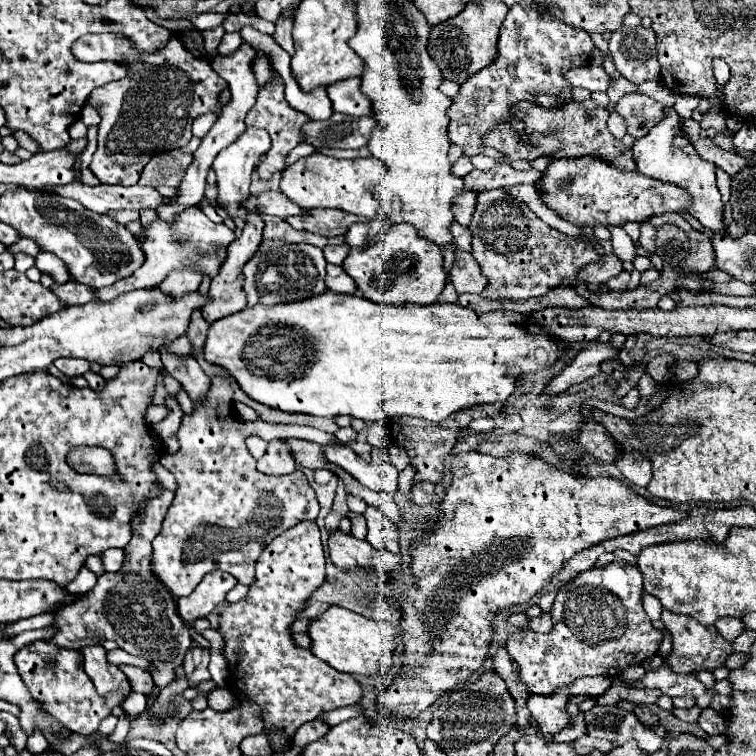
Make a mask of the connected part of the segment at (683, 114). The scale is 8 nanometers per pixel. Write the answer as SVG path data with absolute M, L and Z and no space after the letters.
M679 95L673 109L677 111L679 121L685 123L687 119L691 119L691 113L693 113L693 109L697 109L697 105L699 105L697 97L693 97L693 95Z

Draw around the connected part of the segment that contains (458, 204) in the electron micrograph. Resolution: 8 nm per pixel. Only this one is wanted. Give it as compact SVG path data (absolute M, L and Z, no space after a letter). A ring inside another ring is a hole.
M465 191L463 195L459 195L455 199L453 215L455 215L455 221L459 225L465 225L465 227L471 225L471 217L475 213L475 203L477 203L477 193L475 191Z

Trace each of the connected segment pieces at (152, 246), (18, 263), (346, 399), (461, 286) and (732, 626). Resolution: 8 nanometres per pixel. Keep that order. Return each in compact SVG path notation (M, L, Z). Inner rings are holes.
M189 207L183 213L179 213L173 223L151 225L151 229L145 229L141 247L147 255L147 261L131 277L117 281L109 287L101 287L101 289L93 289L93 287L75 283L75 281L67 281L63 285L53 285L51 291L59 297L59 301L63 305L83 305L95 297L99 301L111 301L113 297L119 297L133 289L157 287L171 271L179 271L179 269L195 269L197 273L213 279L223 265L223 261L219 261L219 257L217 257L217 249L227 249L233 239L235 239L235 233L227 225L217 225L211 219L207 219L207 215L199 207ZM205 257L215 257L215 259L205 259ZM193 259L201 259L201 261L193 261Z
M18 253L17 255L14 256L14 258L15 258L14 269L21 273L26 272L27 269L34 266L35 263L34 257L31 257L24 253Z
M323 293L323 297L313 297L311 301L295 301L287 305L255 305L247 307L235 315L227 315L219 321L215 321L209 327L207 341L205 341L205 361L211 365L223 367L241 387L241 391L251 397L253 401L271 407L281 409L287 413L305 413L305 415L319 415L319 417L337 417L337 415L349 415L363 421L383 421L399 415L419 417L427 421L443 421L451 413L479 405L479 403L505 403L509 395L515 389L517 375L549 369L557 357L563 353L561 343L553 341L551 337L545 337L545 333L531 333L531 329L525 327L525 315L515 311L489 311L489 313L475 313L471 309L465 309L461 305L451 303L433 303L433 305L407 305L407 307L393 307L393 305L377 305L371 301L365 301L363 297L349 297L339 293Z
M457 249L455 263L449 273L449 281L453 283L457 295L461 293L481 293L487 287L487 277L481 273L479 263L471 253Z
M723 617L715 623L715 627L719 629L719 635L725 639L725 641L733 641L739 633L743 633L743 623L735 617Z

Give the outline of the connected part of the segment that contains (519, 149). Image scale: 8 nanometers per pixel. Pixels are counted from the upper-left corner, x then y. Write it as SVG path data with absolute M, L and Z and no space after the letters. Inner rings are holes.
M587 99L587 101L569 101L561 107L551 107L545 109L537 103L531 101L517 101L513 107L515 117L519 117L527 131L531 133L531 145L523 145L517 141L515 131L511 131L511 121L507 123L499 123L497 127L493 127L487 137L483 137L483 145L485 147L493 147L497 151L501 151L507 159L515 161L515 159L527 159L527 161L535 161L537 157L551 157L551 159L563 159L563 157L599 157L611 165L615 165L621 171L635 171L637 165L633 161L633 153L629 147L625 147L619 139L615 139L609 129L607 129L607 117L609 111L605 107L601 107L595 99ZM593 111L595 119L587 121L585 113Z

